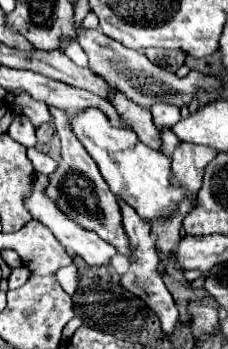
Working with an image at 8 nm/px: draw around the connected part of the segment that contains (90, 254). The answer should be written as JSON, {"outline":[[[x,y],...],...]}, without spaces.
{"outline":[[[33,172],[31,174],[33,176],[33,188],[31,188],[31,194],[27,196],[27,200],[25,200],[25,208],[31,212],[31,216],[33,218],[37,218],[39,222],[43,222],[53,234],[55,234],[55,238],[67,248],[67,250],[71,250],[71,252],[75,252],[75,254],[79,254],[87,264],[91,264],[91,266],[101,266],[101,264],[107,264],[117,252],[115,252],[115,248],[113,246],[109,246],[105,240],[99,240],[99,236],[95,236],[95,232],[91,232],[91,230],[85,230],[83,226],[79,226],[79,224],[75,224],[65,212],[61,212],[61,208],[45,194],[45,188],[49,186],[49,176],[47,174],[39,174],[39,172]]]}

